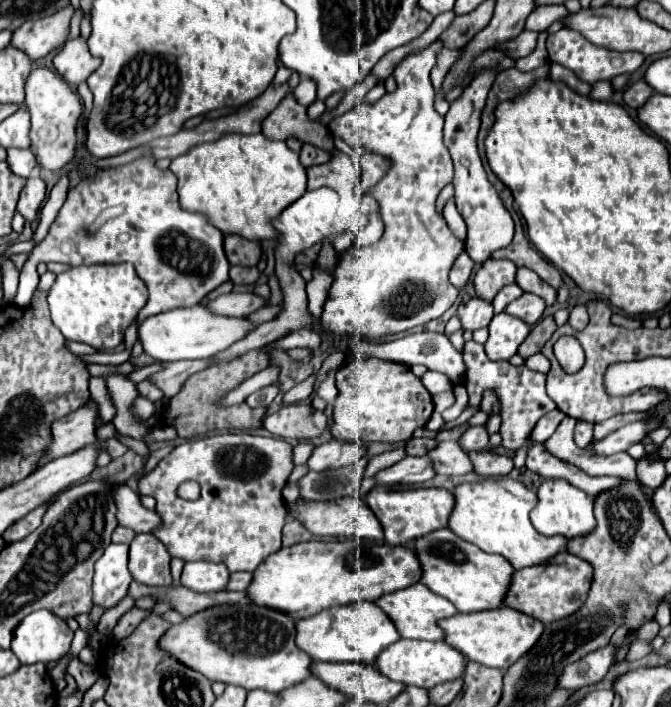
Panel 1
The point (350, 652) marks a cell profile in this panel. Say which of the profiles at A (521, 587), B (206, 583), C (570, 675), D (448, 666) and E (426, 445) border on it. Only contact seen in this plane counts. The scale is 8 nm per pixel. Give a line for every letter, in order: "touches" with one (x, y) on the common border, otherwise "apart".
A: apart
B: apart
C: apart
D: touches (384, 648)
E: apart

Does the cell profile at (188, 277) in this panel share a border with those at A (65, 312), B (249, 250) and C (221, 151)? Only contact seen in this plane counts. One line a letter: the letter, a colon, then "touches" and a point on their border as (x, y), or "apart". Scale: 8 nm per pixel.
A: touches (116, 263)
B: touches (224, 252)
C: touches (189, 210)

